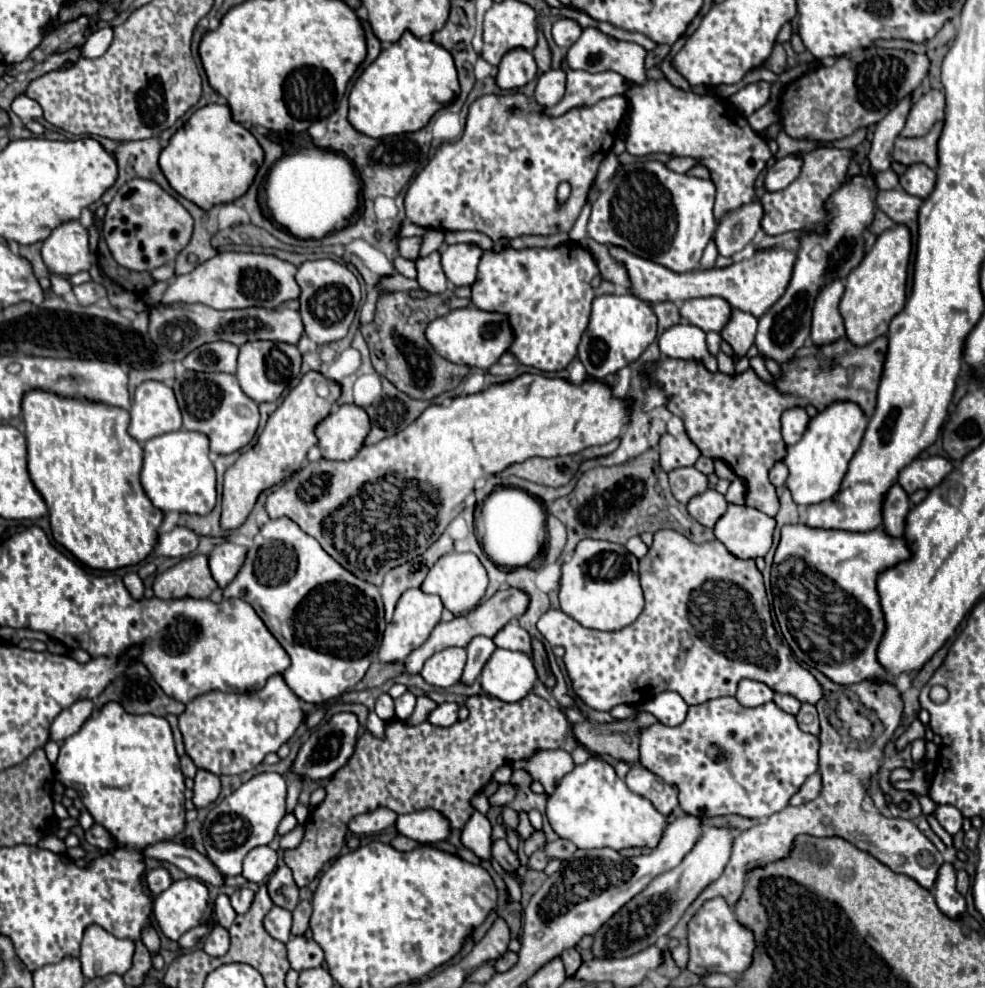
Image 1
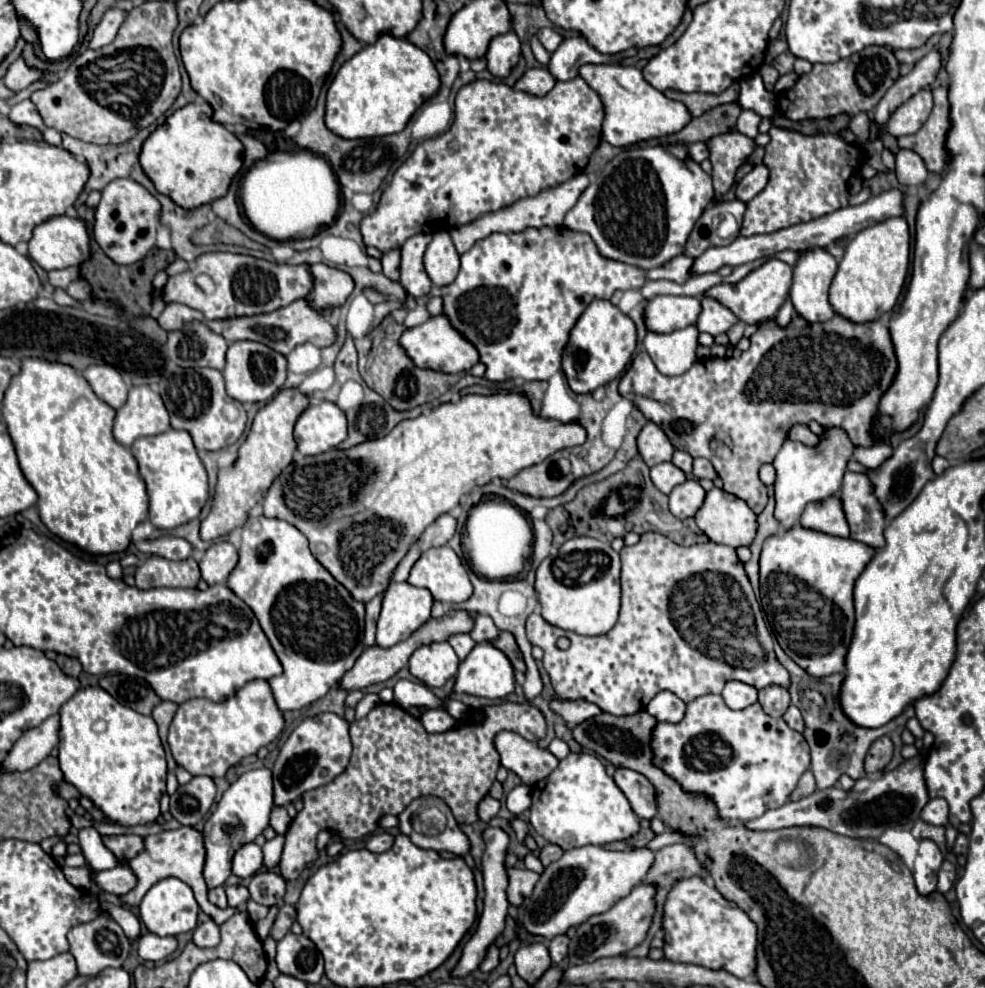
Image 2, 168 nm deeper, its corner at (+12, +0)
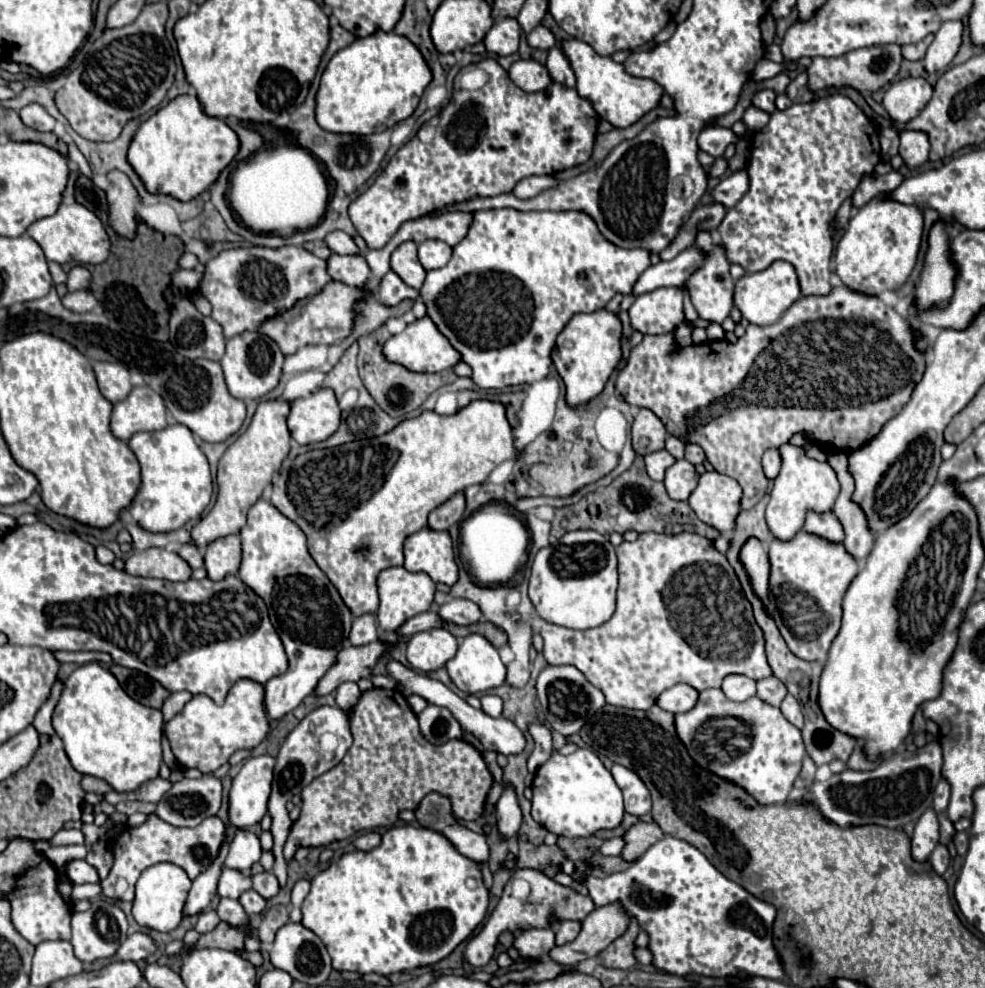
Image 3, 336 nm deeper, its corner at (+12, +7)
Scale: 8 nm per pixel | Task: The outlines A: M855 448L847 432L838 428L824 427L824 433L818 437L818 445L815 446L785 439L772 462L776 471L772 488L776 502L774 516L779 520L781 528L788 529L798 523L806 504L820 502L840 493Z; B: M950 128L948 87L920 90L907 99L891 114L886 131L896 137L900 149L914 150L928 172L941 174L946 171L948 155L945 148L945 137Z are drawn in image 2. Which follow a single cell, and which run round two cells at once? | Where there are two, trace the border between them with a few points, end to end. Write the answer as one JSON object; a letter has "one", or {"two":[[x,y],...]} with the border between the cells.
{"A":"one","B":{"two":[[931,89],[933,105],[927,118],[913,133],[900,135],[896,138]]}}

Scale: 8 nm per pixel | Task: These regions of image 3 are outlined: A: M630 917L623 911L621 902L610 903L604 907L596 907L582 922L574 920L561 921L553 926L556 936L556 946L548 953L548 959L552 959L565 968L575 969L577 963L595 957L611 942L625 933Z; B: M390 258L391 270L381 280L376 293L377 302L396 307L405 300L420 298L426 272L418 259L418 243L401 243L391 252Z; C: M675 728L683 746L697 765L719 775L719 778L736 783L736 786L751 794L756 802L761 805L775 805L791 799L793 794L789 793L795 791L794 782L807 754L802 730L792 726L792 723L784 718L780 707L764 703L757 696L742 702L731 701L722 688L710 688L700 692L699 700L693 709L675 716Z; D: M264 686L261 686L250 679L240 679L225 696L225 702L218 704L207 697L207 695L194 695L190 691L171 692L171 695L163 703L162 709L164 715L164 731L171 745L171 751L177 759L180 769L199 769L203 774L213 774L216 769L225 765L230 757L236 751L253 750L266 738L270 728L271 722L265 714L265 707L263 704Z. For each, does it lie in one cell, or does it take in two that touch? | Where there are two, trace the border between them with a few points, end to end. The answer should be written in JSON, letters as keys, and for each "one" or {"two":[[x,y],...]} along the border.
{"A":{"two":[[582,922],[575,938],[556,946]]},"B":{"two":[[391,270],[406,284],[419,290]]},"C":"one","D":{"two":[[193,696],[181,710],[165,723]]}}

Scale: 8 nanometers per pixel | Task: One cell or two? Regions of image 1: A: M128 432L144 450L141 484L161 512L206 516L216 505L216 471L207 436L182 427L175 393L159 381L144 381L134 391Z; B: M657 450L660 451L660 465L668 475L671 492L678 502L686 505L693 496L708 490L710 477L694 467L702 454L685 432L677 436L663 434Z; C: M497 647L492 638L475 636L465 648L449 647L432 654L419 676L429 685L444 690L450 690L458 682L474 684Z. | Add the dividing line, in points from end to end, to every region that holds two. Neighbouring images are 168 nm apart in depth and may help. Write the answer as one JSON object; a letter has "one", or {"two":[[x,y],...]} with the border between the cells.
{"A":{"two":[[183,428],[154,435],[143,445]]},"B":{"two":[[693,466],[675,467],[666,473]]},"C":{"two":[[465,648],[466,659],[460,681]]}}

